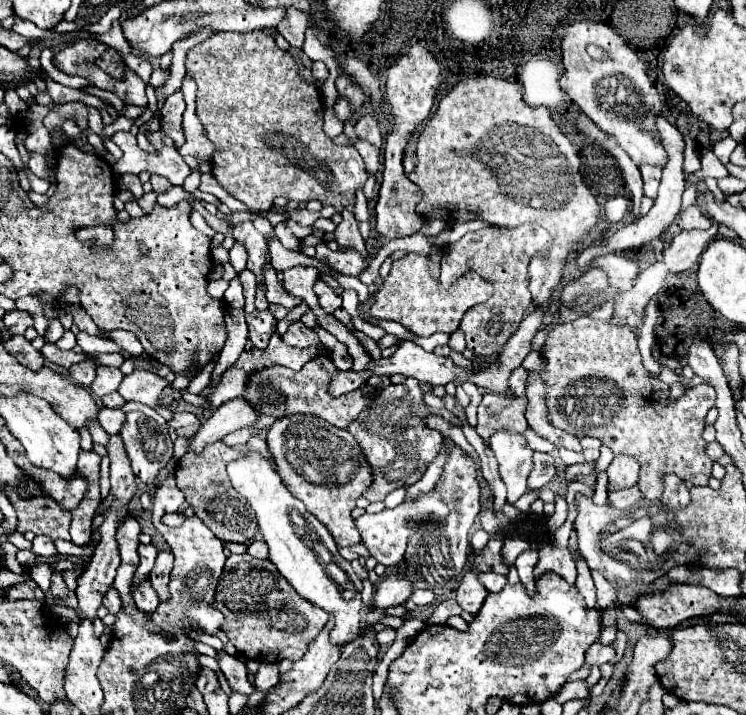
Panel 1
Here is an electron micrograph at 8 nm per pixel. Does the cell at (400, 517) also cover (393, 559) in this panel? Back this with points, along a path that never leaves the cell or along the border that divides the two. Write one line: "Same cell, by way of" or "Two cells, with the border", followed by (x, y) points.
Same cell, by way of (396, 552)

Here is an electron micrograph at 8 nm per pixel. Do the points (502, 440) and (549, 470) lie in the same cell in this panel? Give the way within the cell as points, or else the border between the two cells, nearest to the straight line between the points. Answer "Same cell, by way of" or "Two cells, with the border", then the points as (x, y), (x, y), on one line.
Two cells, with the border (529, 490), (527, 480), (528, 475), (531, 471), (532, 455), (535, 452)

